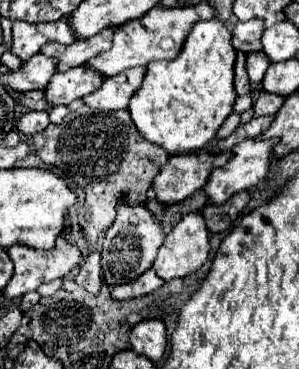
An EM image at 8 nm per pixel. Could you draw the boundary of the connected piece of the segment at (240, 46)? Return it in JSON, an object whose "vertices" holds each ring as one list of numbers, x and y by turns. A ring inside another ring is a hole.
{"vertices":[[248,20,248,22,238,22,232,34,232,46,240,52,246,50,260,50,260,38,262,38,264,26,258,20]]}

